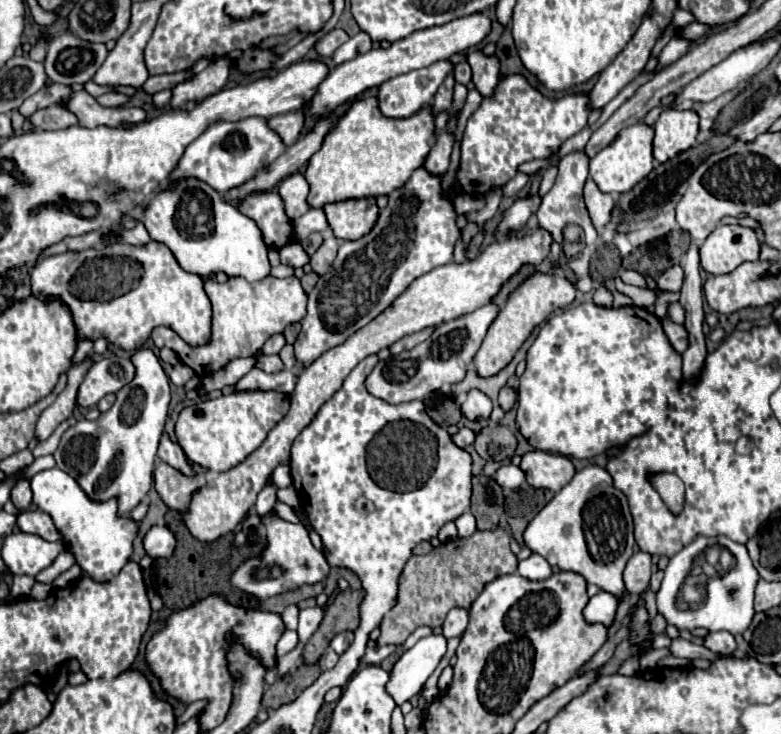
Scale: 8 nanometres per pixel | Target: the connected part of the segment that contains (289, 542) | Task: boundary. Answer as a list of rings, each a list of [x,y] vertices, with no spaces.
[[[274,510],[260,516],[260,522],[266,528],[268,544],[260,556],[244,560],[232,572],[230,582],[234,588],[238,588],[244,594],[254,596],[256,600],[266,600],[282,592],[300,588],[304,584],[314,584],[326,578],[326,574],[330,572],[330,564],[326,562],[322,550],[314,548],[314,544],[308,538],[308,530],[302,524],[286,522]]]

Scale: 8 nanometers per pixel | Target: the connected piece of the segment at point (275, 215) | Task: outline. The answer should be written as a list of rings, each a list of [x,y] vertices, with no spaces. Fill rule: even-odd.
[[[276,190],[256,192],[254,196],[242,200],[238,208],[242,214],[250,216],[258,224],[264,242],[270,248],[282,248],[284,244],[294,242],[292,224],[290,220],[286,220],[286,214],[282,212],[282,200]]]

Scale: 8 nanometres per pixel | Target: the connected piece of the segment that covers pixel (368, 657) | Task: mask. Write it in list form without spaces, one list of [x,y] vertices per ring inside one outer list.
[[[368,646],[364,656],[360,658],[362,664],[380,664],[388,654],[392,654],[396,648],[394,646]]]

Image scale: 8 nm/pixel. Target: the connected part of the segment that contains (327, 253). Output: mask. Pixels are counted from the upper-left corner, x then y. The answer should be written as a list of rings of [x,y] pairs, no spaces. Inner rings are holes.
[[[328,234],[328,236],[324,238],[324,242],[320,244],[320,248],[310,256],[312,270],[314,270],[316,274],[328,272],[328,270],[330,270],[330,264],[334,262],[336,250],[338,250],[338,240],[336,240],[332,234]]]

